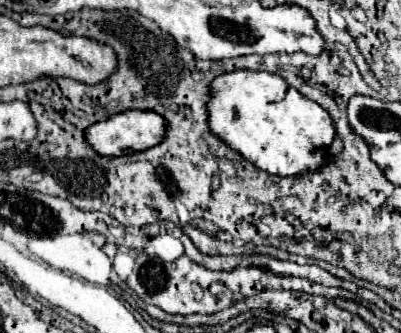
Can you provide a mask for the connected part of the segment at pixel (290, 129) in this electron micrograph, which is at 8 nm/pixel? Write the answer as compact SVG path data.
M234 70L210 82L208 128L256 168L270 174L294 176L318 168L336 138L332 118L310 98L302 96L282 76L260 70Z

